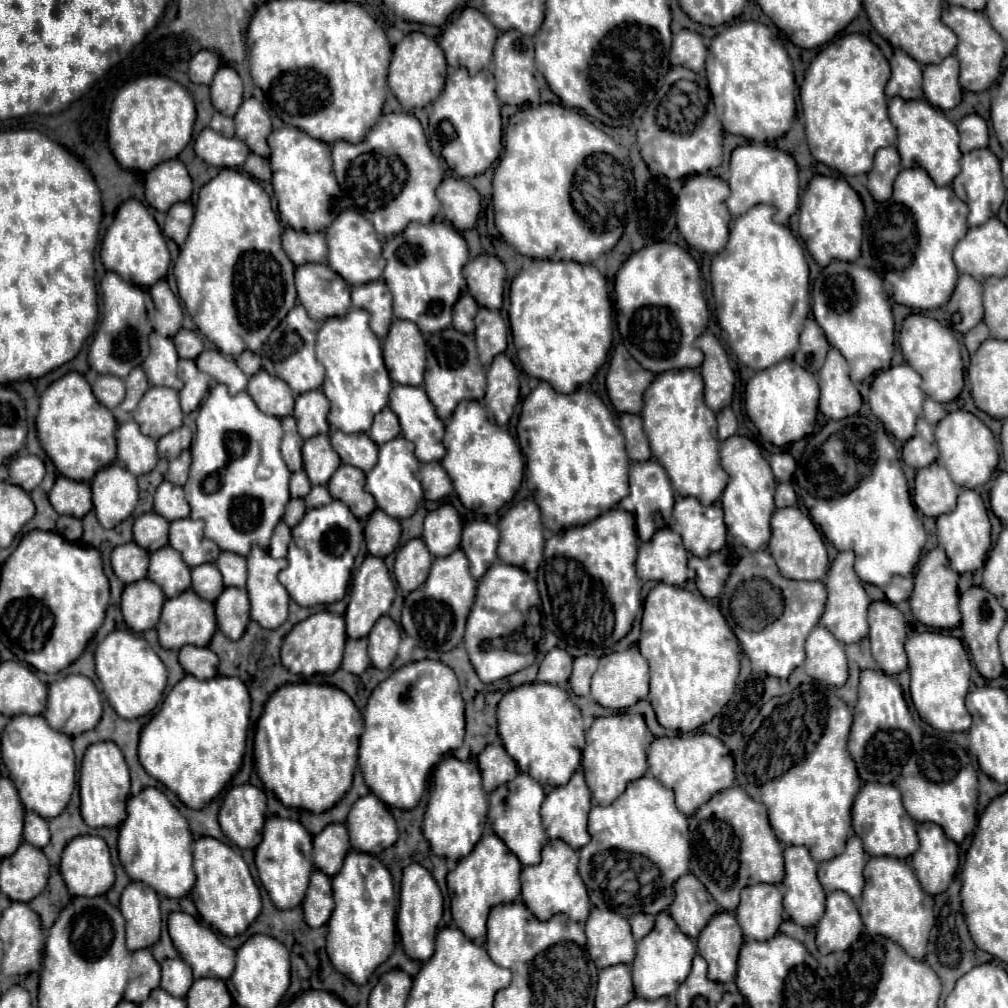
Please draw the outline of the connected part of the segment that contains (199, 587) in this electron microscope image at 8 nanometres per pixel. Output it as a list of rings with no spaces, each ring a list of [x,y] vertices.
[[[214,562],[192,568],[192,590],[210,602],[214,602],[222,594],[222,574],[218,572],[218,566]]]

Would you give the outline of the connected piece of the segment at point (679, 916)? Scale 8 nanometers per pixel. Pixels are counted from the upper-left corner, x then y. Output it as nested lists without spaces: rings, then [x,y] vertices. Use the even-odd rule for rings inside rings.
[[[694,874],[682,876],[674,884],[674,890],[676,890],[676,898],[668,908],[668,914],[676,920],[680,930],[686,932],[686,936],[698,938],[698,932],[702,932],[710,916],[714,916],[714,912],[718,912],[720,906],[714,902],[712,896],[702,898],[698,894],[700,882]]]

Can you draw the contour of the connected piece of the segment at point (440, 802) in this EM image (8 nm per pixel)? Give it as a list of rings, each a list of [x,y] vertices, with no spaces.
[[[454,756],[444,758],[432,774],[430,798],[422,822],[422,832],[430,842],[436,856],[448,860],[460,860],[470,854],[470,848],[480,840],[488,814],[488,796],[482,790],[482,780],[476,760],[458,760]]]

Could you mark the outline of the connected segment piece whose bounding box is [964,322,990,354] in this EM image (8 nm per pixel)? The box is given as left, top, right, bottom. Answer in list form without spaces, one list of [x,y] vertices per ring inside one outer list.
[[[980,322],[976,328],[972,328],[972,330],[964,336],[964,344],[966,344],[968,352],[974,354],[974,352],[978,350],[978,346],[980,346],[984,340],[988,340],[988,338],[990,338],[990,330],[986,328],[984,322]]]

